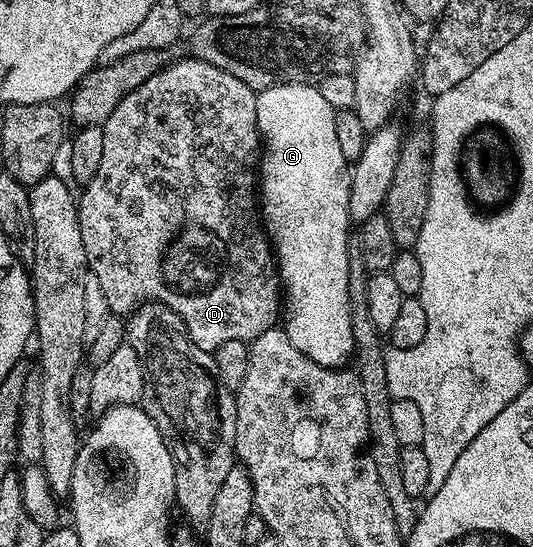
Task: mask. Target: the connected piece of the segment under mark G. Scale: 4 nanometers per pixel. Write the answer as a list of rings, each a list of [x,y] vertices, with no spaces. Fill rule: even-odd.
[[[280,83],[268,87],[257,97],[257,130],[263,140],[263,154],[259,159],[259,215],[263,220],[263,230],[271,244],[275,256],[275,267],[279,272],[280,282],[283,284],[283,330],[285,338],[289,340],[299,353],[306,356],[310,363],[317,364],[322,369],[341,367],[352,360],[355,355],[355,344],[352,331],[351,302],[349,303],[349,244],[351,242],[351,220],[349,217],[349,177],[350,168],[339,149],[339,137],[335,137],[335,108],[327,101],[323,101],[323,93],[316,86],[308,83]]]

